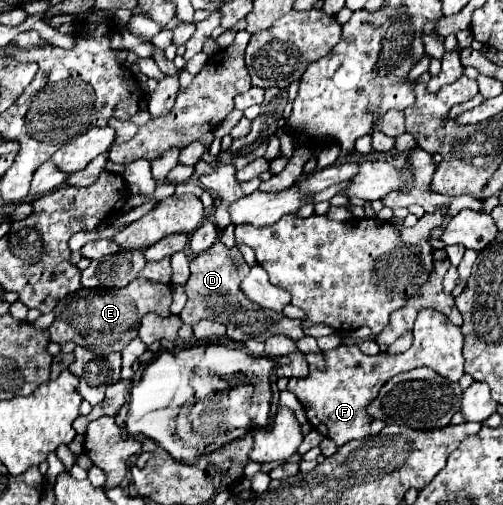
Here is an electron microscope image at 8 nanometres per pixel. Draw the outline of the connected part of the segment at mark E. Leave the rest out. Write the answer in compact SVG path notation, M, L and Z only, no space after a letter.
M133 279L123 289L79 289L77 293L59 301L59 305L55 307L57 317L55 317L55 323L49 327L49 335L51 335L51 341L55 341L59 345L73 341L75 345L81 345L87 349L101 347L101 353L123 351L125 345L129 345L129 341L137 337L141 317L147 313L157 313L161 317L167 317L167 315L171 315L169 305L171 305L171 287L149 281L149 279Z

